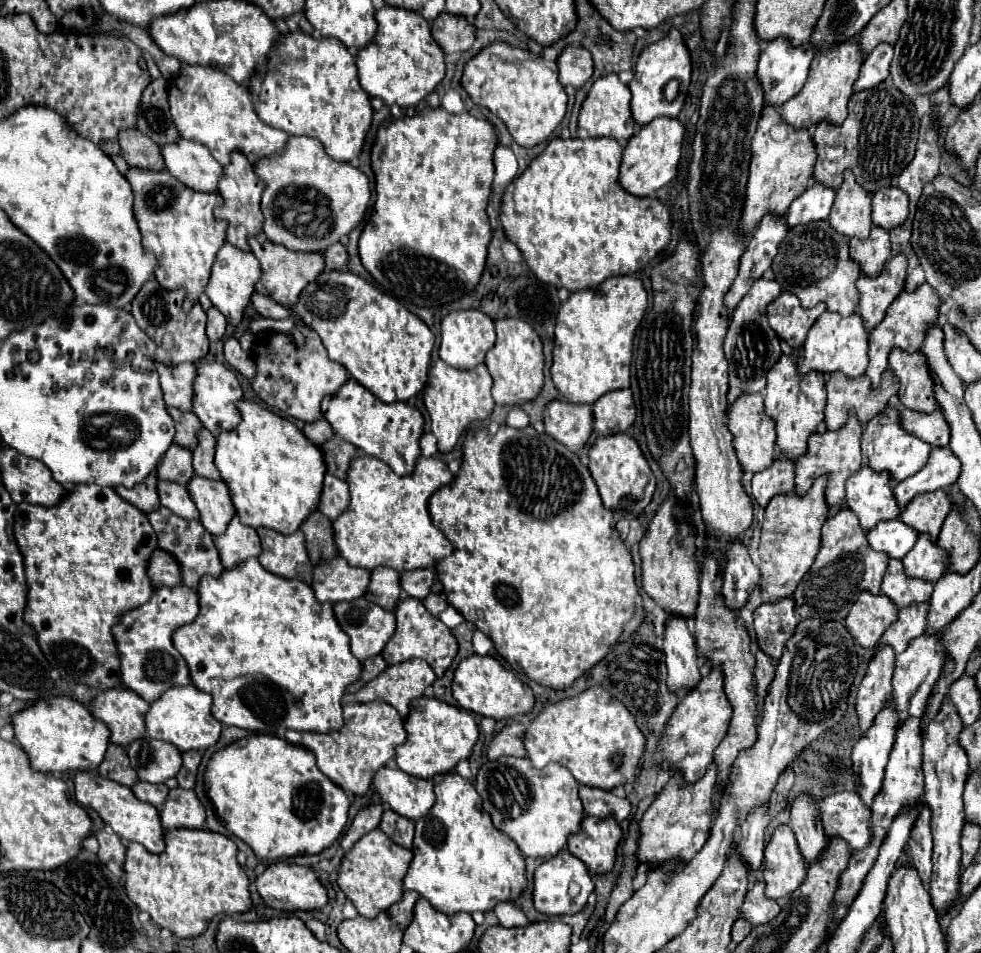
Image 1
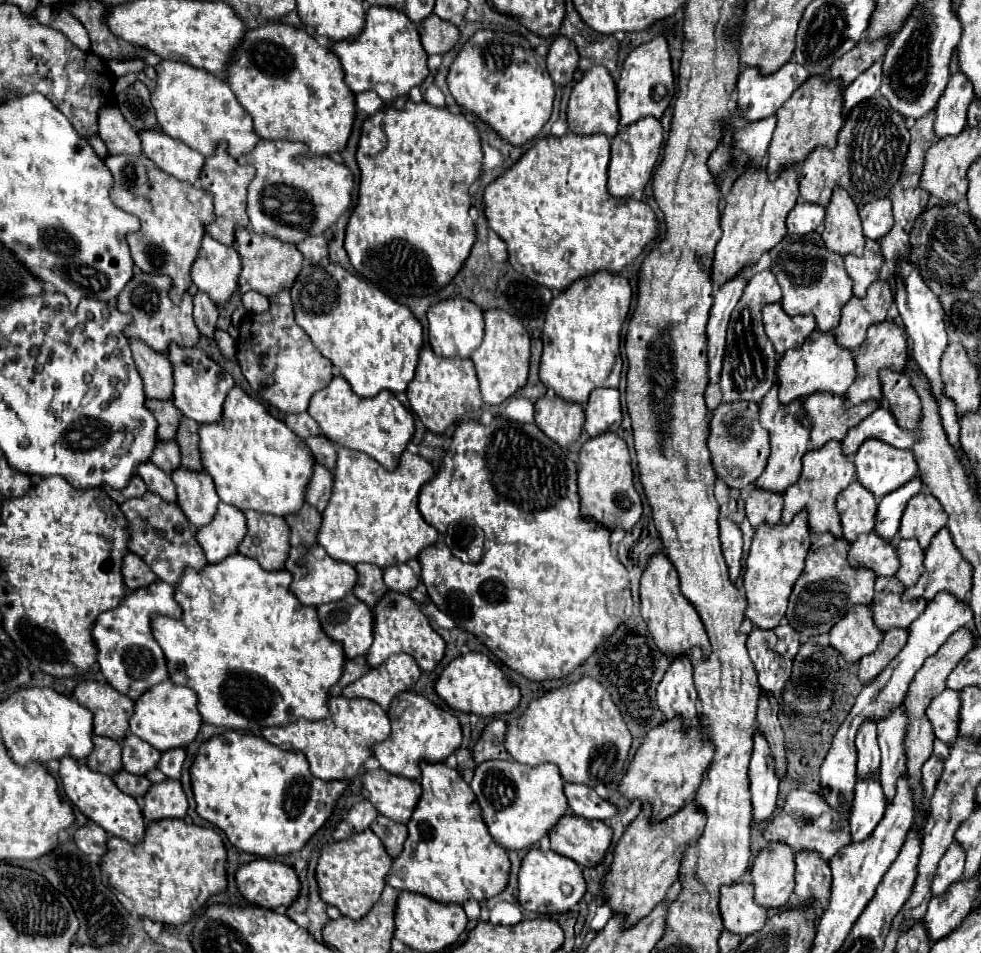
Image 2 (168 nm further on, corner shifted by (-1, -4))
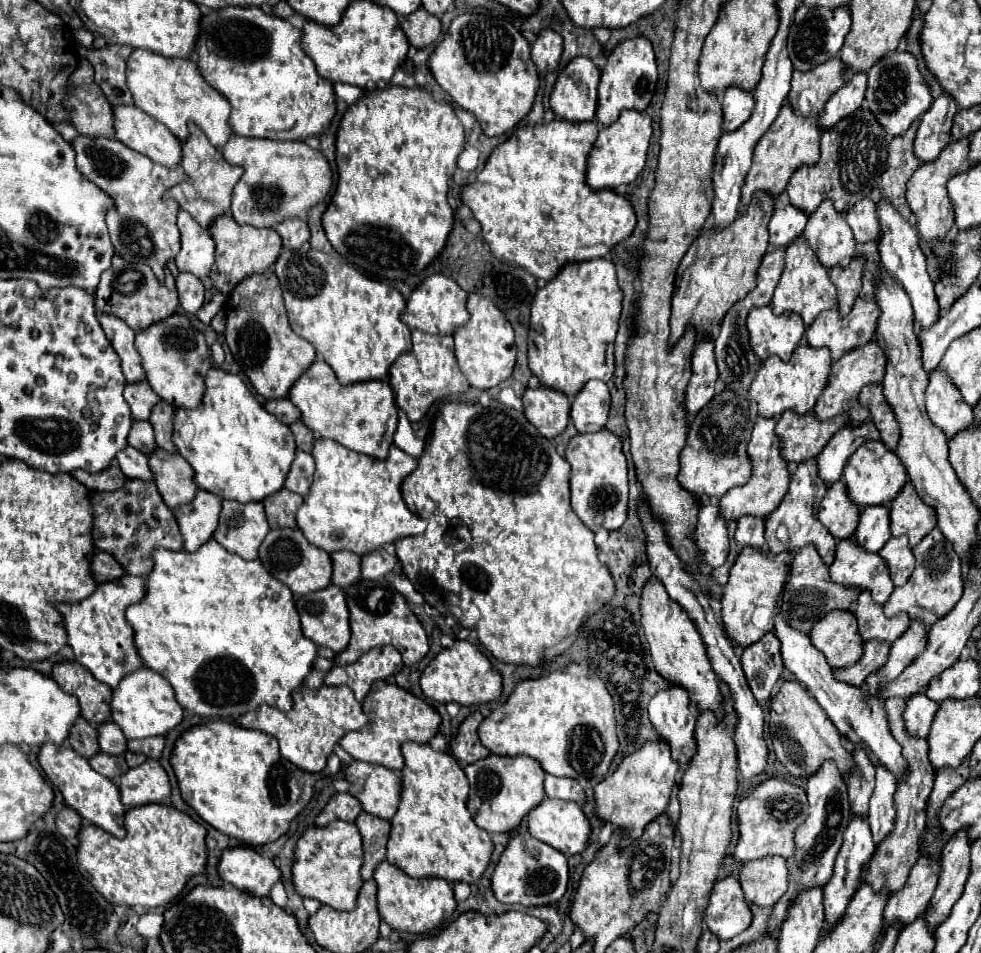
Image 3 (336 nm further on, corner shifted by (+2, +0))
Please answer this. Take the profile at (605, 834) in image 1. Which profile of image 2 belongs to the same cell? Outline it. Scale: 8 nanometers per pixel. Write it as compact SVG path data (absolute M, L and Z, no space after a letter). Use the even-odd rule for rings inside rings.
M565 814L551 830L551 848L567 858L573 858L581 868L597 866L611 844L613 828L601 820L587 820L575 814Z

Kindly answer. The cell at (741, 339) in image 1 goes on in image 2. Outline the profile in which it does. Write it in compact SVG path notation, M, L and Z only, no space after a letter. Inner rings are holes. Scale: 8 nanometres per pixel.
M771 270L757 272L749 278L741 300L731 314L731 322L727 330L727 348L725 348L723 370L719 380L723 402L735 402L735 400L761 402L761 398L775 384L775 362L779 358L775 354L775 348L771 346L771 340L763 330L761 308L769 302L779 302L779 300L781 300L781 288L775 276L771 274Z

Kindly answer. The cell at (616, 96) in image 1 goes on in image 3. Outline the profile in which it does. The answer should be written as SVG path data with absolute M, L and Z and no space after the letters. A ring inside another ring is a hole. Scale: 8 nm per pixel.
M572 58L558 74L550 94L550 108L558 118L586 122L596 116L600 70L590 58Z

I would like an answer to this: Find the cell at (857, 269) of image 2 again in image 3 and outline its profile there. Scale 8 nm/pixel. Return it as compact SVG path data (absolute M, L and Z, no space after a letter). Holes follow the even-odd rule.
M854 258L850 262L850 266L846 268L832 268L830 270L830 278L832 284L838 290L838 310L840 316L846 316L852 310L854 300L858 298L858 292L862 288L862 266L864 260L862 258Z

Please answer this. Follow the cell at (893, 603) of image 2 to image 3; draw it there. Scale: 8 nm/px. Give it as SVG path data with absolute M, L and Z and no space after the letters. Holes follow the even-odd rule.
M862 592L858 596L856 606L852 610L854 610L854 616L858 620L858 634L864 642L880 640L880 642L890 642L892 644L910 626L910 618L906 614L886 618L882 614L882 606L874 604L868 592Z

